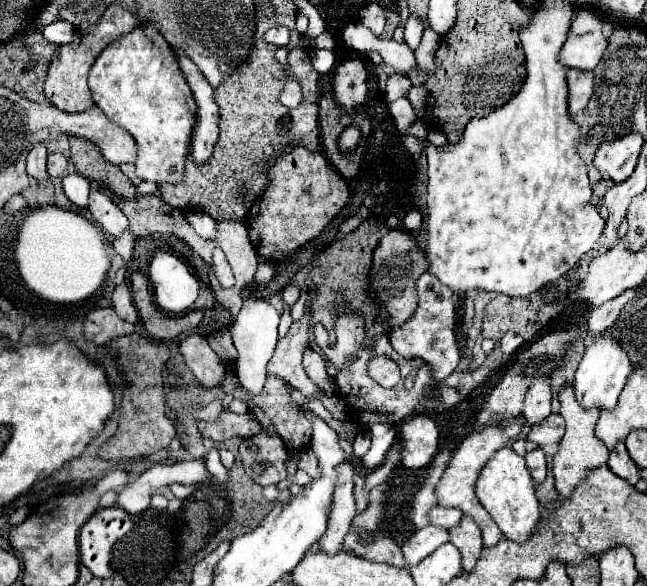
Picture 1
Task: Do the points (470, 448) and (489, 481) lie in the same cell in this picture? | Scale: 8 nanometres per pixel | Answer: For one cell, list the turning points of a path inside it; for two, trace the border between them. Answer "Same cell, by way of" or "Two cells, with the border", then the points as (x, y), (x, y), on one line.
Two cells, with the border (505, 537), (496, 522), (488, 514), (488, 511), (480, 504), (476, 496), (476, 484), (482, 468), (486, 466), (490, 458), (500, 448), (510, 446)

